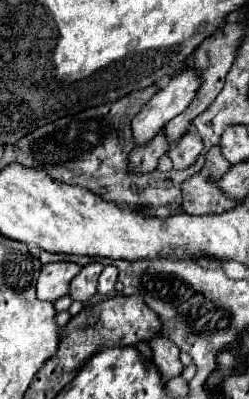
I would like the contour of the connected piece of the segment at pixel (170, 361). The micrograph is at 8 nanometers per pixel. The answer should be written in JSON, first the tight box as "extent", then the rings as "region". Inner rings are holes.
{"extent":[149,336,183,380],"region":[[[155,336],[149,340],[149,346],[153,350],[153,362],[163,374],[163,380],[181,374],[183,364],[179,362],[179,348],[175,342],[167,336]]]}

